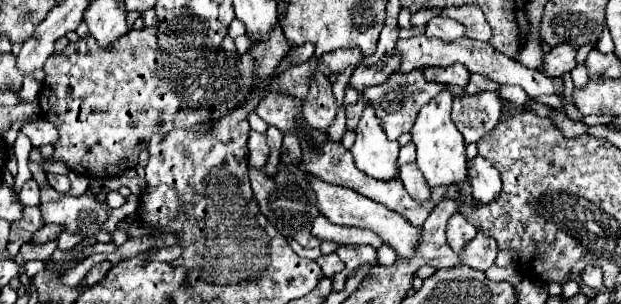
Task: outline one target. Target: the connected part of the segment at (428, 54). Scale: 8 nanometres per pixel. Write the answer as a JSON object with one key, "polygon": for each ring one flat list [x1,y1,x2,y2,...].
{"polygon":[[416,35,410,39,398,39,396,49,392,53,400,53,402,55,402,65,398,69,398,73,408,73,412,69,418,67,450,67,454,63,462,63,470,73,480,73,490,77,492,81,500,83,500,85,520,85,532,99,540,97,542,93,550,95,550,93,558,93,564,91,564,85,560,79,552,79,552,77,544,77,544,73,528,69,524,65,520,65,518,61,510,61,506,55,496,53,488,43,476,41,476,39,468,39,468,37,460,37,452,43,442,43,434,37,426,37,426,35]]}

